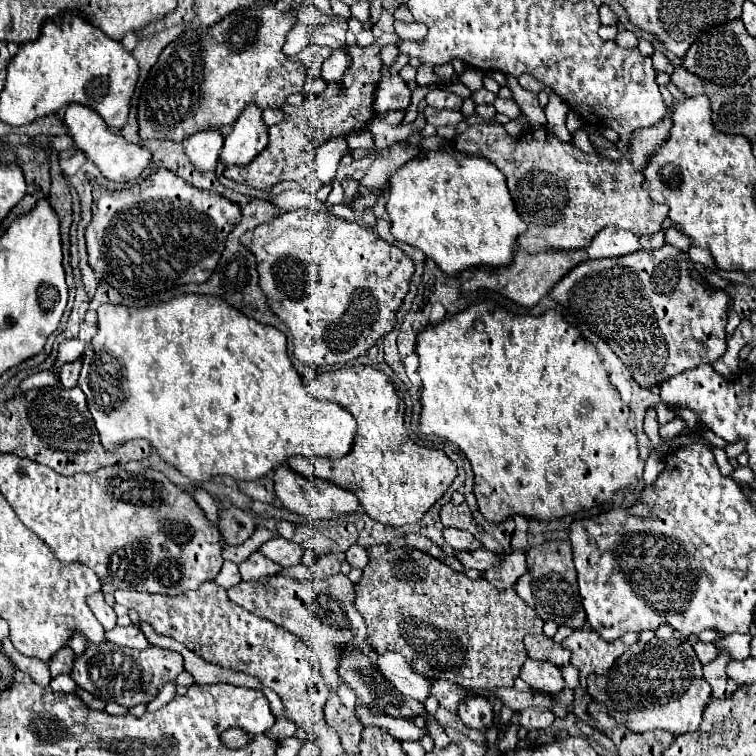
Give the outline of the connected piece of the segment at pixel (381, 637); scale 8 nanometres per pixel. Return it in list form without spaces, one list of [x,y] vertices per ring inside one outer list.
[[[399,540],[381,546],[369,546],[367,556],[369,564],[363,568],[363,578],[355,584],[355,606],[367,622],[369,646],[379,656],[383,656],[385,652],[403,654],[413,670],[429,678],[459,684],[461,688],[475,694],[487,692],[485,698],[493,708],[493,728],[497,730],[497,741],[492,747],[499,746],[509,724],[501,726],[499,722],[503,702],[495,696],[495,692],[499,688],[513,686],[513,680],[521,674],[521,664],[527,660],[523,636],[527,632],[543,632],[543,620],[531,606],[517,598],[511,588],[499,590],[495,586],[489,586],[489,582],[481,578],[469,580],[465,572],[455,572],[429,554],[403,546]]]

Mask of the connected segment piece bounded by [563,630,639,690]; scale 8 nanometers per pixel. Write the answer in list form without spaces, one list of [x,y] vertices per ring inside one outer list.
[[[575,630],[569,638],[563,640],[563,646],[571,650],[571,664],[579,668],[580,685],[586,690],[587,676],[591,672],[605,674],[613,666],[613,662],[637,640],[639,640],[637,632],[621,636],[617,638],[617,642],[605,642],[593,630]]]

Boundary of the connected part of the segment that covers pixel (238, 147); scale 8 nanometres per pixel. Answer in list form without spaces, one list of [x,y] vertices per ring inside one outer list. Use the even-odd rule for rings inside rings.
[[[255,104],[247,106],[233,124],[233,130],[225,136],[221,162],[227,166],[249,164],[269,144],[267,128],[269,126],[263,122],[263,110]]]

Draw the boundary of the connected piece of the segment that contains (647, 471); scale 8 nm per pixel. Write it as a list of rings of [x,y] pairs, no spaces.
[[[652,453],[646,462],[643,472],[643,480],[646,485],[652,484],[664,467],[665,463],[661,461],[661,456],[656,453]]]

